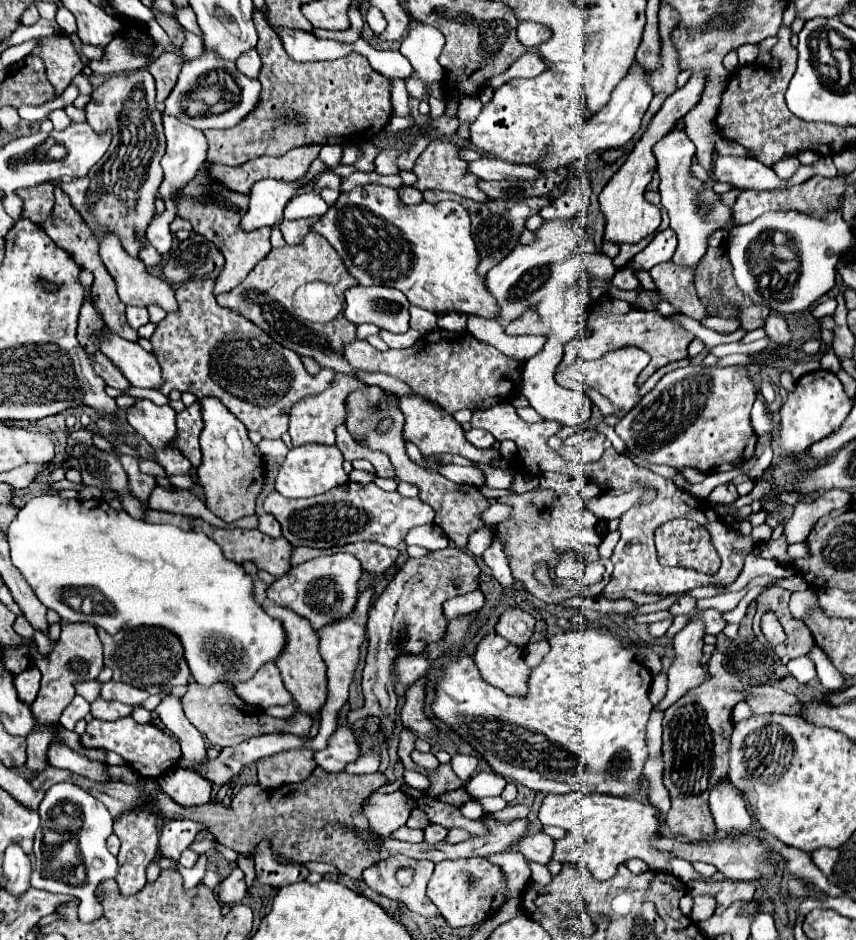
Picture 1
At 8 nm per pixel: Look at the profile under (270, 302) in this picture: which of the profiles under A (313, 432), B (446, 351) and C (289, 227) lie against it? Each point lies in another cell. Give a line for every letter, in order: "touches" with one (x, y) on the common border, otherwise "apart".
A: touches (352, 376)
B: touches (348, 360)
C: touches (301, 242)

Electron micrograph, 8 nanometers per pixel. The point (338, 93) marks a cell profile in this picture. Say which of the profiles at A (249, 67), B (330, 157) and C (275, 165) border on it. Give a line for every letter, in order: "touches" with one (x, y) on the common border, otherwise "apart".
A: touches (260, 61)
B: touches (333, 144)
C: touches (266, 155)

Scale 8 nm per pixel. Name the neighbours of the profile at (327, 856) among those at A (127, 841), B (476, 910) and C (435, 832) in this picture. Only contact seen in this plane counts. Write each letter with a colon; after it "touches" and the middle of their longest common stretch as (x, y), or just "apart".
A: touches (146, 810)
B: touches (461, 858)
C: touches (433, 842)

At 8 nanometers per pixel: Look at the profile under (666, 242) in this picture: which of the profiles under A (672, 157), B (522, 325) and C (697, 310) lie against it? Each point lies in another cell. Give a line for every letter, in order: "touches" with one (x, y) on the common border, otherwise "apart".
A: touches (677, 241)
B: apart
C: touches (658, 263)

